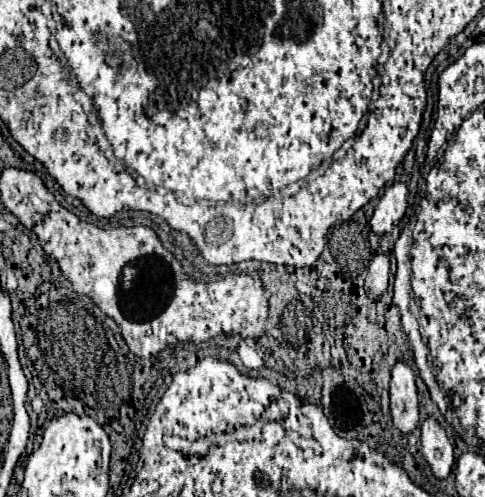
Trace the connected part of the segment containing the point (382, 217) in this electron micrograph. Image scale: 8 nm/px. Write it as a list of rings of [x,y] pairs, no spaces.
[[[396,182],[384,192],[384,196],[380,198],[380,202],[374,210],[374,216],[370,220],[372,230],[376,234],[392,232],[398,226],[398,222],[402,220],[406,208],[408,208],[408,196],[410,196],[410,192],[404,182]]]

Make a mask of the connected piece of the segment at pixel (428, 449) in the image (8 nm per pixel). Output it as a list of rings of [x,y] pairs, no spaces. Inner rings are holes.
[[[428,416],[422,426],[422,454],[432,466],[436,478],[446,478],[454,466],[452,444],[446,436],[446,430],[438,424],[434,416]]]

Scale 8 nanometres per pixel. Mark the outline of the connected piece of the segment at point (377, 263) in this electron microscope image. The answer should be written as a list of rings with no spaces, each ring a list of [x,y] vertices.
[[[378,254],[368,268],[366,276],[366,292],[370,298],[378,300],[382,292],[388,288],[388,278],[390,278],[390,258],[388,254]]]

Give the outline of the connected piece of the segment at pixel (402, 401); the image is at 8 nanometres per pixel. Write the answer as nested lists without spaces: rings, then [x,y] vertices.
[[[398,360],[392,368],[390,382],[390,412],[394,426],[404,434],[410,434],[418,426],[418,390],[412,368]]]

